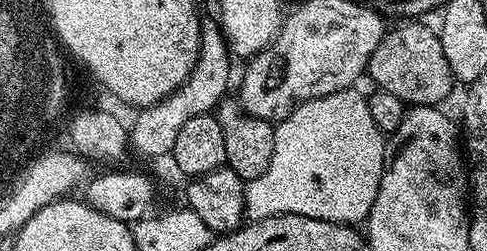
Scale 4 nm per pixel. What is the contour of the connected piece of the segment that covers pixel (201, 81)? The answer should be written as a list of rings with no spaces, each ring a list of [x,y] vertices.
[[[208,23],[200,26],[200,50],[198,59],[190,71],[190,75],[166,99],[148,109],[141,109],[135,115],[136,122],[130,125],[130,149],[140,157],[167,158],[174,147],[174,139],[178,139],[178,131],[194,115],[212,113],[225,100],[228,80],[232,77],[233,58],[228,52],[228,43],[220,32],[219,24]]]

